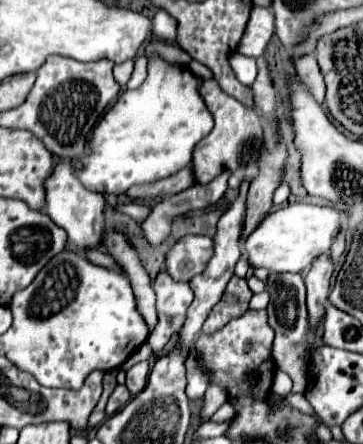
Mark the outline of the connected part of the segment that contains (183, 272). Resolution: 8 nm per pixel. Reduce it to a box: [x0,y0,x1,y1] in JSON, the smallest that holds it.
[166,235,214,281]

